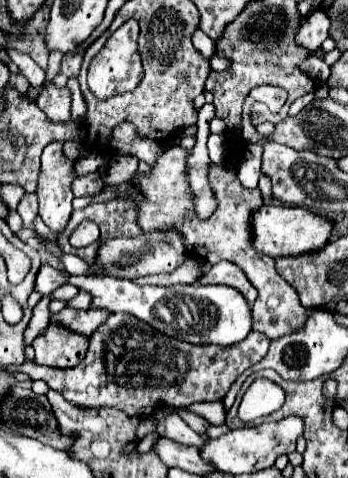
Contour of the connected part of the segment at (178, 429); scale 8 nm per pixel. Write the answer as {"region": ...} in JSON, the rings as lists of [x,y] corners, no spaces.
{"region":[[[171,414],[171,416],[165,418],[163,422],[159,422],[157,432],[159,432],[161,436],[165,436],[165,438],[171,438],[171,440],[181,442],[181,444],[193,444],[193,446],[197,446],[197,448],[201,448],[201,446],[209,440],[209,436],[193,432],[177,414]]]}

